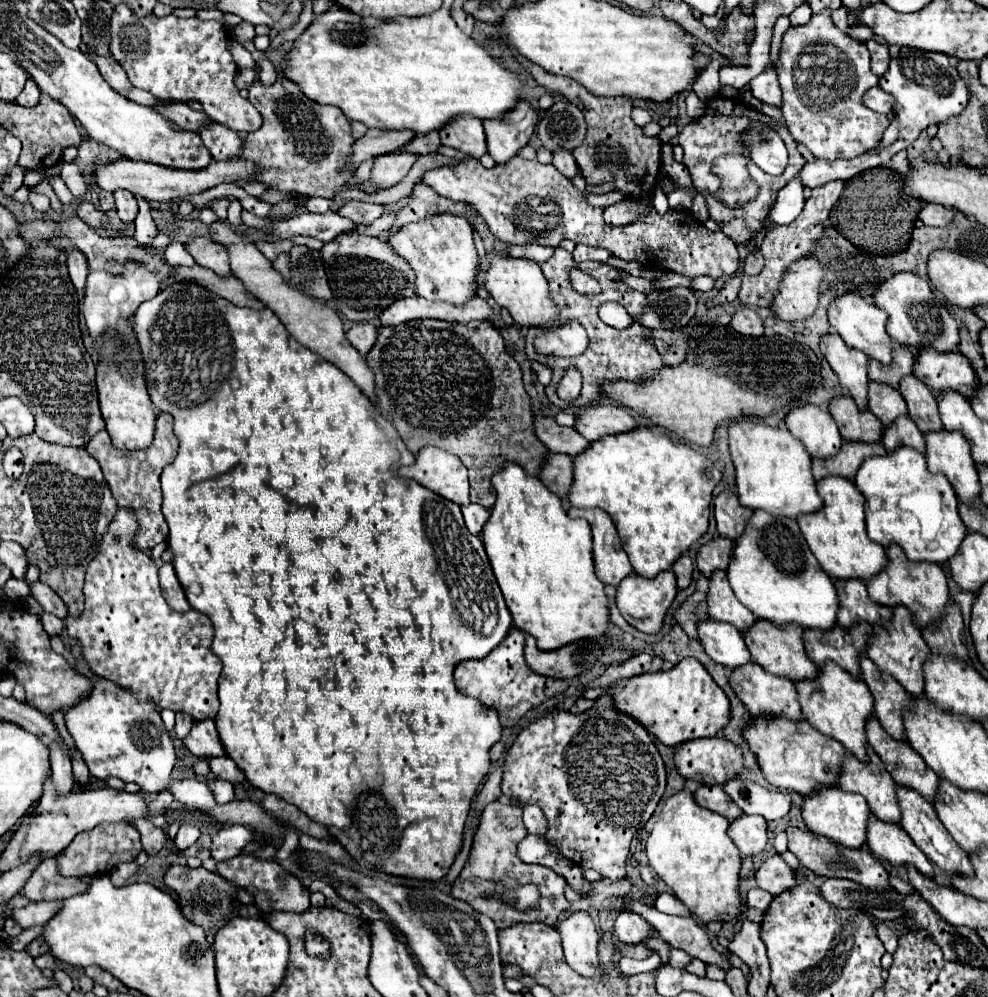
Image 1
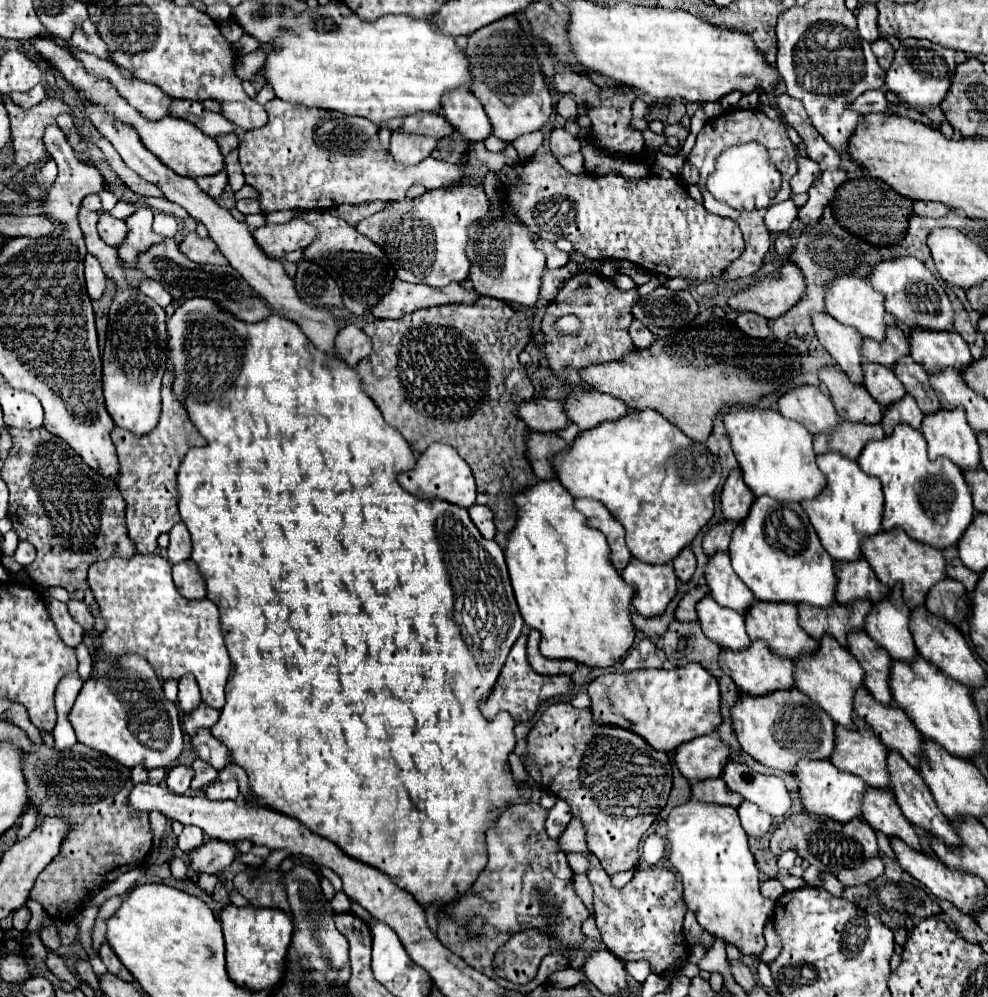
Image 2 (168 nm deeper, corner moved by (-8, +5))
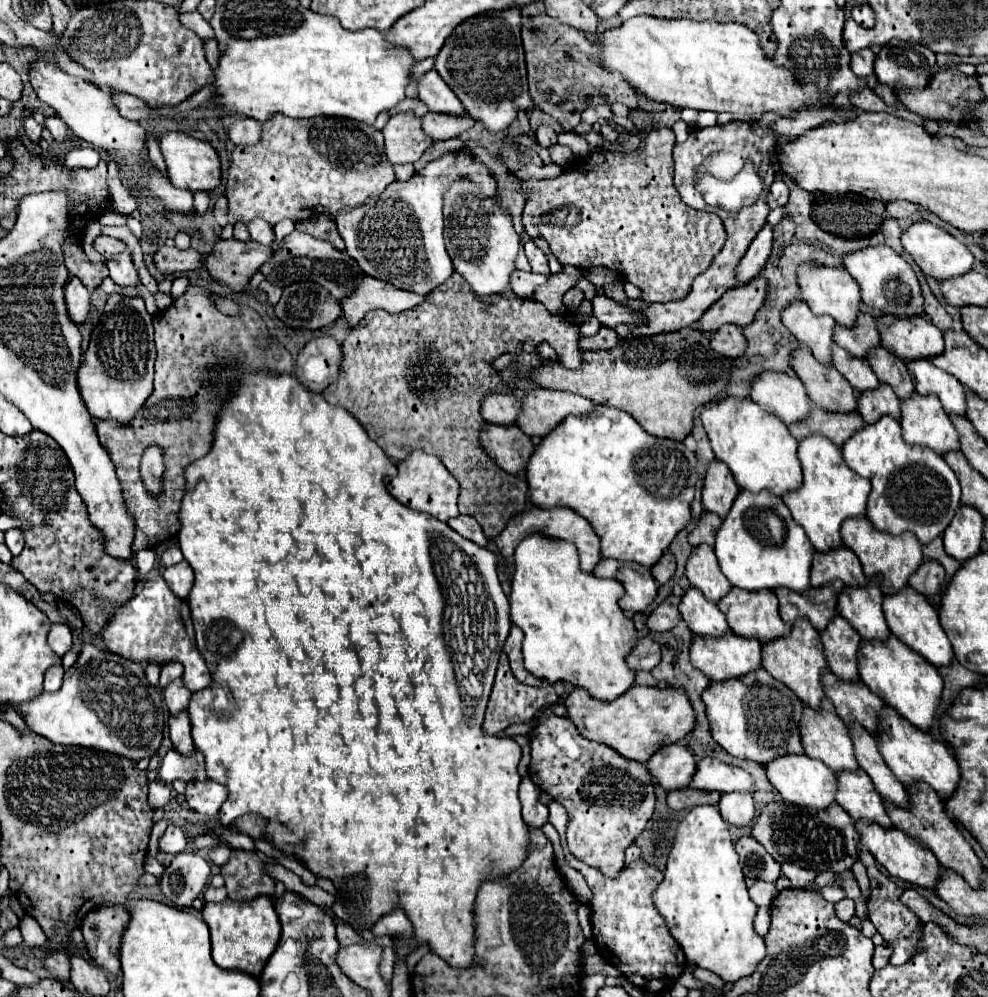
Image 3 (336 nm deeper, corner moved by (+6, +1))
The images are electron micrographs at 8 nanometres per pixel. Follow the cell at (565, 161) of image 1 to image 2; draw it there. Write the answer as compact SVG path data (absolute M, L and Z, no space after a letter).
M554 129L550 135L550 151L556 157L564 157L564 155L574 155L580 151L580 141L570 135L564 129Z

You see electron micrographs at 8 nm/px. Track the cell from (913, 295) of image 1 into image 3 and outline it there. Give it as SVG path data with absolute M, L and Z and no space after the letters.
M886 245L866 247L862 251L854 251L846 255L844 267L860 285L860 297L868 307L874 307L882 313L892 313L898 317L912 317L924 313L924 297L912 267Z

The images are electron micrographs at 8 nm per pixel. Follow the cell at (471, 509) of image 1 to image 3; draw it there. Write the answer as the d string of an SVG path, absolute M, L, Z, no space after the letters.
M460 515L460 517L456 517L456 519L450 519L450 521L448 521L448 525L450 525L450 527L452 527L452 529L454 529L456 533L460 533L462 537L470 539L472 543L476 543L476 545L482 545L482 547L486 547L488 539L486 539L486 535L482 533L482 529L478 527L476 519Z

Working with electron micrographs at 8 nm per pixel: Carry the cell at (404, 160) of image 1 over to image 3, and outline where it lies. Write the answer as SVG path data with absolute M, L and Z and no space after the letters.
M414 113L392 115L382 129L386 139L386 155L392 165L416 163L422 153L434 143L420 125L420 117Z

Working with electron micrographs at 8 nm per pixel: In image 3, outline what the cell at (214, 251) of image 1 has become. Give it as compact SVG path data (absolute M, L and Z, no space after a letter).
M160 247L154 253L154 265L162 275L182 275L194 271L200 265L200 253L194 249L180 251L176 247Z

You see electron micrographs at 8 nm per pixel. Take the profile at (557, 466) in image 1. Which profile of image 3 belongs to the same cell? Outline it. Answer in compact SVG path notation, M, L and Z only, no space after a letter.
M486 423L480 431L480 443L486 455L490 455L494 463L508 473L522 473L534 451L530 437L518 431L516 425L506 427Z

